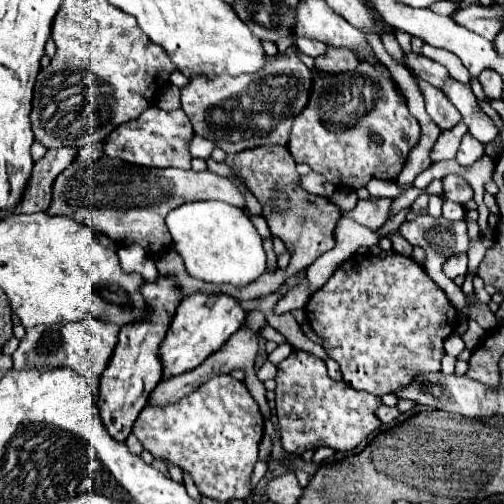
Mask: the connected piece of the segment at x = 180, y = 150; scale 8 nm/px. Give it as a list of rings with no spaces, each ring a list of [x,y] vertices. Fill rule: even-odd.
[[[153,105],[145,113],[141,113],[141,117],[127,121],[125,125],[117,125],[117,129],[113,129],[113,133],[105,137],[103,155],[145,167],[191,169],[191,153],[189,153],[191,139],[193,139],[193,127],[183,109],[163,111]]]

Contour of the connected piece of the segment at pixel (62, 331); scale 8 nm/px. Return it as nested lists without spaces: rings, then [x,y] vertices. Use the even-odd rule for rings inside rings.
[[[91,315],[75,323],[55,323],[55,325],[35,325],[27,329],[21,345],[13,353],[17,369],[55,369],[69,367],[89,383],[93,395],[99,393],[99,377],[105,371],[111,353],[117,345],[119,325],[107,321],[95,321]]]

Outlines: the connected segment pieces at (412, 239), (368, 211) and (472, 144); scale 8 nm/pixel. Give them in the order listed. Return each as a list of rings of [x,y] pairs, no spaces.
[[[419,215],[419,217],[415,217],[413,221],[401,223],[401,227],[397,229],[397,233],[399,233],[401,237],[405,237],[411,245],[419,245],[419,247],[425,249],[425,253],[427,253],[425,271],[427,271],[427,275],[445,291],[448,299],[453,303],[453,306],[457,310],[467,307],[466,298],[463,295],[461,287],[457,286],[452,279],[449,279],[441,273],[441,265],[443,265],[443,261],[445,261],[449,255],[455,255],[455,253],[459,253],[459,251],[461,251],[461,253],[467,251],[469,237],[467,237],[467,225],[465,225],[465,221],[449,221],[449,219],[445,219],[445,217],[435,219],[435,217],[429,217],[429,215]]]
[[[369,197],[367,201],[357,201],[355,209],[347,213],[347,217],[355,219],[357,223],[369,227],[369,229],[379,229],[387,223],[391,199],[389,197]]]
[[[465,133],[461,139],[461,145],[459,145],[459,151],[457,151],[457,161],[461,165],[471,165],[475,159],[483,157],[483,153],[485,153],[483,145],[475,137]]]

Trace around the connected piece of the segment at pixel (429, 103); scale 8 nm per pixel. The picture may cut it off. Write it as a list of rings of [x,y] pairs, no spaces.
[[[415,77],[415,83],[419,85],[423,97],[425,97],[425,109],[431,115],[431,119],[441,127],[441,129],[451,129],[461,121],[461,113],[457,113],[455,105],[445,97],[443,91],[437,87],[429,85],[427,81],[421,81]]]

